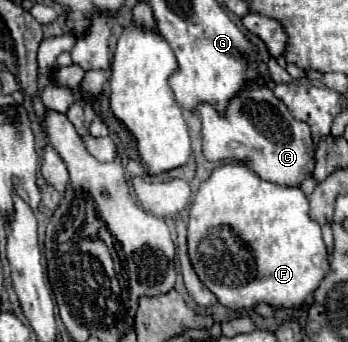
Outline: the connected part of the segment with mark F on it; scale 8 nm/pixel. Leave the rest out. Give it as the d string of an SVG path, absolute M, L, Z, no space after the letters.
M246 163L218 167L200 185L188 213L188 257L200 281L236 313L258 303L300 307L330 269L320 225L308 217L302 189L264 181Z

